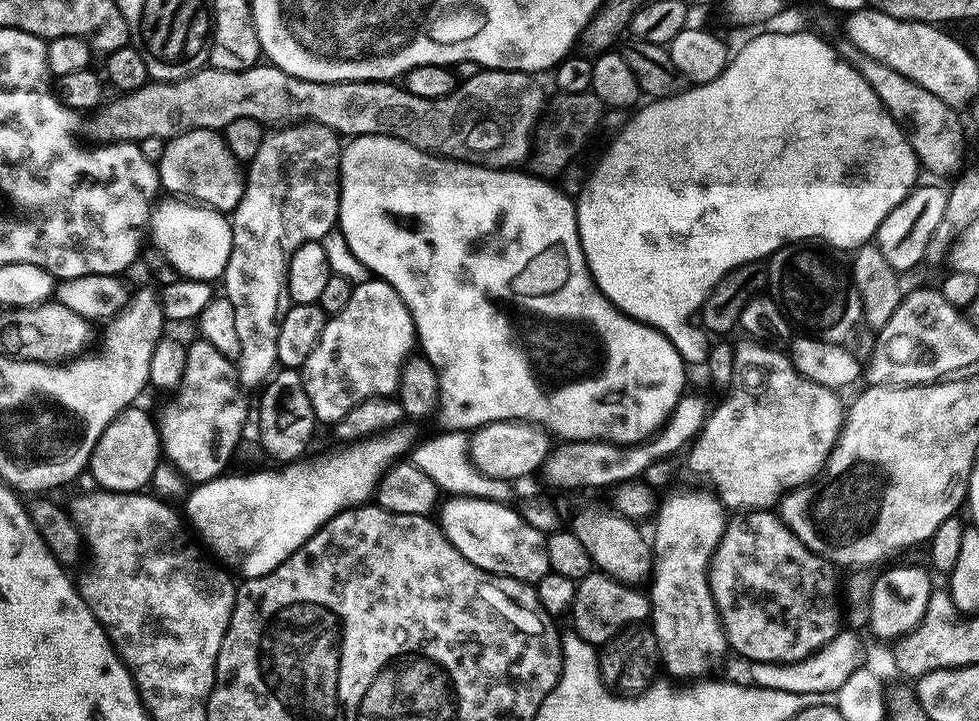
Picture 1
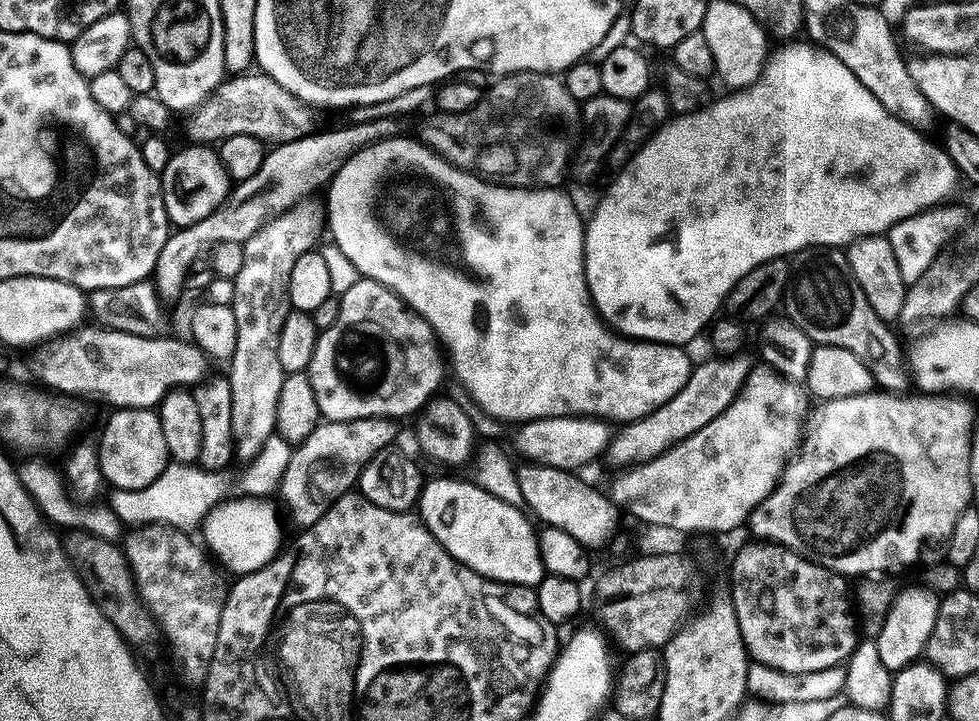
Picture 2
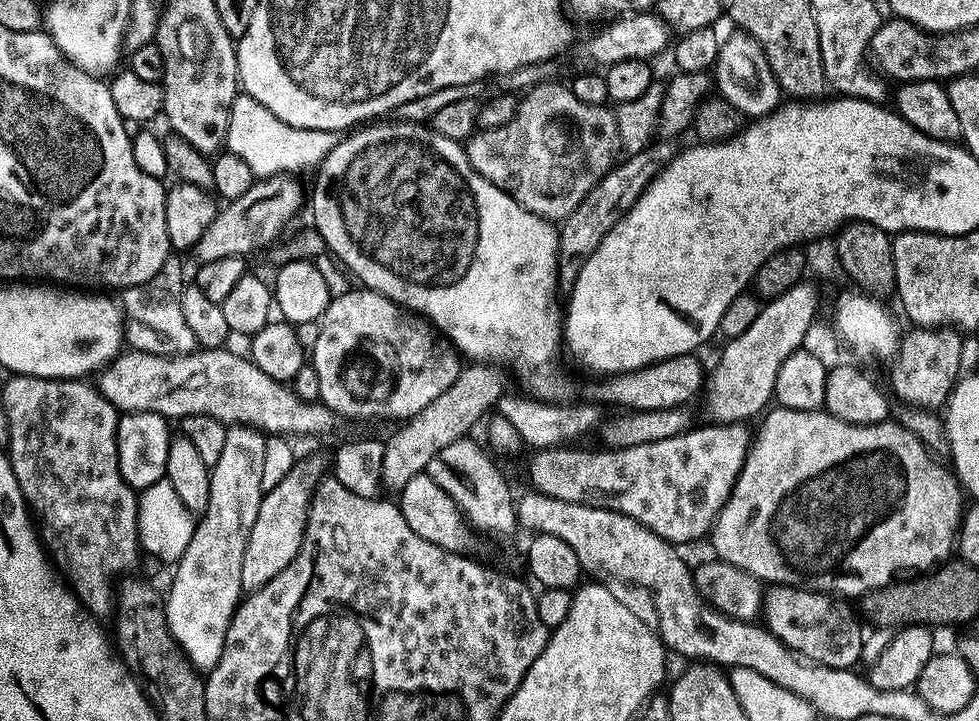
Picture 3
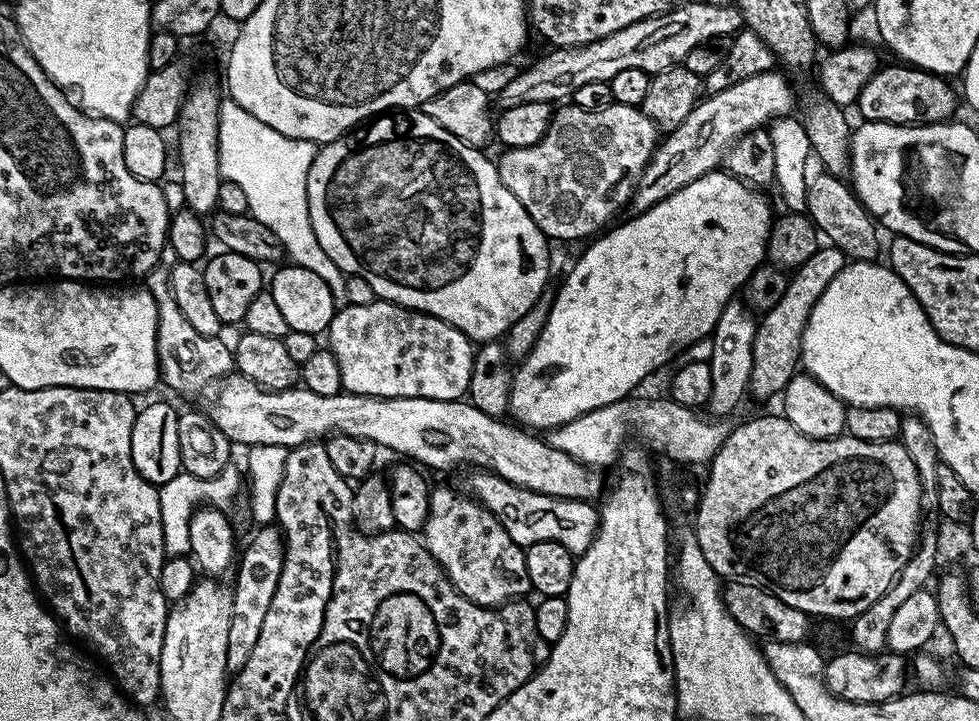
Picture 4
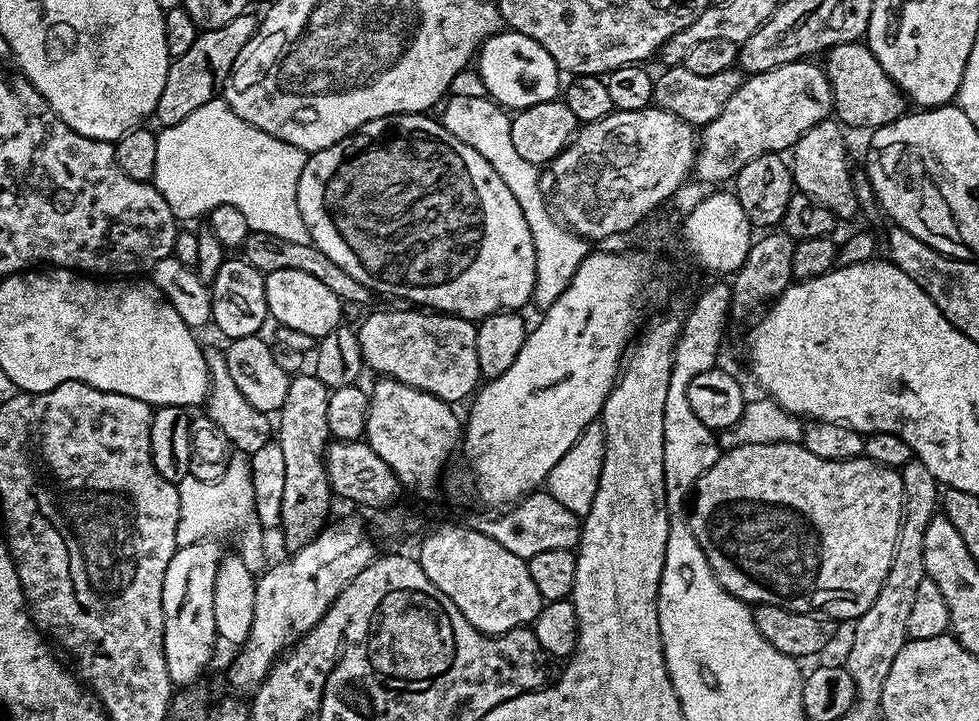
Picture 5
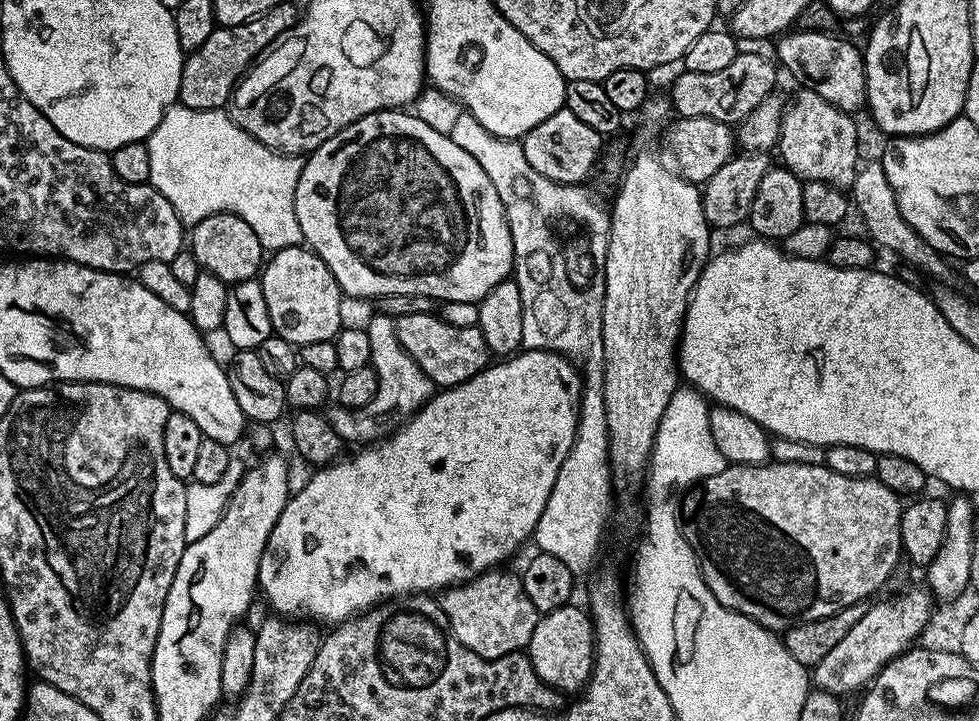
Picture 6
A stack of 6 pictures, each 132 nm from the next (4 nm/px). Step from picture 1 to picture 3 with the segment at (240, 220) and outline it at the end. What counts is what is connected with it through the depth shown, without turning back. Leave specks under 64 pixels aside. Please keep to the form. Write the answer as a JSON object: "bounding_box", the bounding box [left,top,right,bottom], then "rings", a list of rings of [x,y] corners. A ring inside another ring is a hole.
{"bounding_box":[166,424,266,674],"rings":[[[238,424],[228,428],[226,434],[226,443],[222,446],[222,458],[210,469],[212,477],[210,478],[210,502],[206,511],[202,514],[204,520],[195,525],[190,538],[190,546],[186,546],[186,554],[182,554],[180,560],[175,561],[174,568],[176,573],[172,576],[172,589],[166,592],[166,618],[168,619],[168,629],[170,634],[176,640],[176,644],[184,651],[185,658],[195,666],[196,671],[201,674],[207,674],[218,662],[222,655],[223,643],[226,642],[227,628],[230,626],[231,618],[236,612],[237,604],[242,599],[242,554],[246,554],[246,542],[250,542],[250,530],[254,530],[254,522],[258,518],[258,506],[262,502],[265,490],[262,486],[262,470],[266,464],[266,436],[258,428],[250,428],[247,424]]]}

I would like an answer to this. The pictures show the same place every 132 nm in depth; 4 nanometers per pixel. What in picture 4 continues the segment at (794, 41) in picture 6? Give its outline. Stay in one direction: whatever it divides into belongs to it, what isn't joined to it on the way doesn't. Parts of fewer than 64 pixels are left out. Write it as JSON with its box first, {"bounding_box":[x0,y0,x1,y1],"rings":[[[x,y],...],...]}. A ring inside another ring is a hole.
{"bounding_box":[858,62,956,124],"rings":[[[892,62],[887,66],[881,67],[870,78],[870,82],[866,82],[866,86],[862,86],[860,91],[860,99],[858,101],[858,109],[864,115],[865,121],[873,120],[874,122],[886,122],[887,124],[943,124],[951,121],[952,116],[956,112],[956,96],[952,93],[952,88],[947,79],[943,76],[935,76],[933,72],[923,72],[921,68],[905,66],[900,62]]]}

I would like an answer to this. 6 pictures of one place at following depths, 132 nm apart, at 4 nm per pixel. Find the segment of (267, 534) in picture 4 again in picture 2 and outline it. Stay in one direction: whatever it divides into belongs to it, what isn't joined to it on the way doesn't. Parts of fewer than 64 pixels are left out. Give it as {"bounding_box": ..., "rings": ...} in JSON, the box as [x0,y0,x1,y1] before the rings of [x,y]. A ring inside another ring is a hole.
{"bounding_box":[278,418,397,530],"rings":[[[381,418],[379,420],[347,420],[346,422],[334,422],[333,420],[321,422],[301,444],[295,445],[289,465],[286,466],[285,473],[282,474],[278,496],[284,499],[284,504],[288,507],[288,516],[297,524],[297,529],[303,530],[310,527],[326,510],[339,498],[347,496],[357,487],[360,471],[378,454],[383,448],[389,447],[396,436],[397,421],[392,418]]]}

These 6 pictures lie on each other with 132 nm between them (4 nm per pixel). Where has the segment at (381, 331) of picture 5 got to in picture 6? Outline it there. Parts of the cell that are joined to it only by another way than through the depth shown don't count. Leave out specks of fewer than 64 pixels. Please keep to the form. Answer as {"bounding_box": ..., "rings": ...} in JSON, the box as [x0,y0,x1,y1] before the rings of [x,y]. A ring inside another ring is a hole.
{"bounding_box":[395,314,490,389],"rings":[[[406,314],[395,319],[398,330],[398,342],[426,370],[426,374],[441,389],[452,388],[456,384],[474,378],[490,363],[490,353],[486,338],[482,338],[479,327],[468,324],[451,324],[439,314]]]}

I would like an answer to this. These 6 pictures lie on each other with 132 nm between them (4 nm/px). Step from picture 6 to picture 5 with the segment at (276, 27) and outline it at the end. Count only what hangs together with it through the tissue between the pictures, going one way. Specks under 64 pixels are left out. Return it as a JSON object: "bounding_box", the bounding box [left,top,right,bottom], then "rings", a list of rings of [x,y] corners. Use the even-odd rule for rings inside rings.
{"bounding_box":[154,14,257,128],"rings":[[[245,14],[234,18],[234,22],[226,22],[226,26],[218,26],[218,30],[200,32],[194,46],[190,46],[186,54],[175,57],[168,65],[166,86],[162,86],[162,98],[158,98],[154,113],[157,125],[165,128],[174,126],[182,122],[182,118],[190,118],[190,114],[194,114],[198,106],[206,106],[206,102],[214,99],[218,90],[223,89],[224,83],[228,81],[238,54],[242,54],[242,46],[250,42],[257,27],[257,17]]]}

